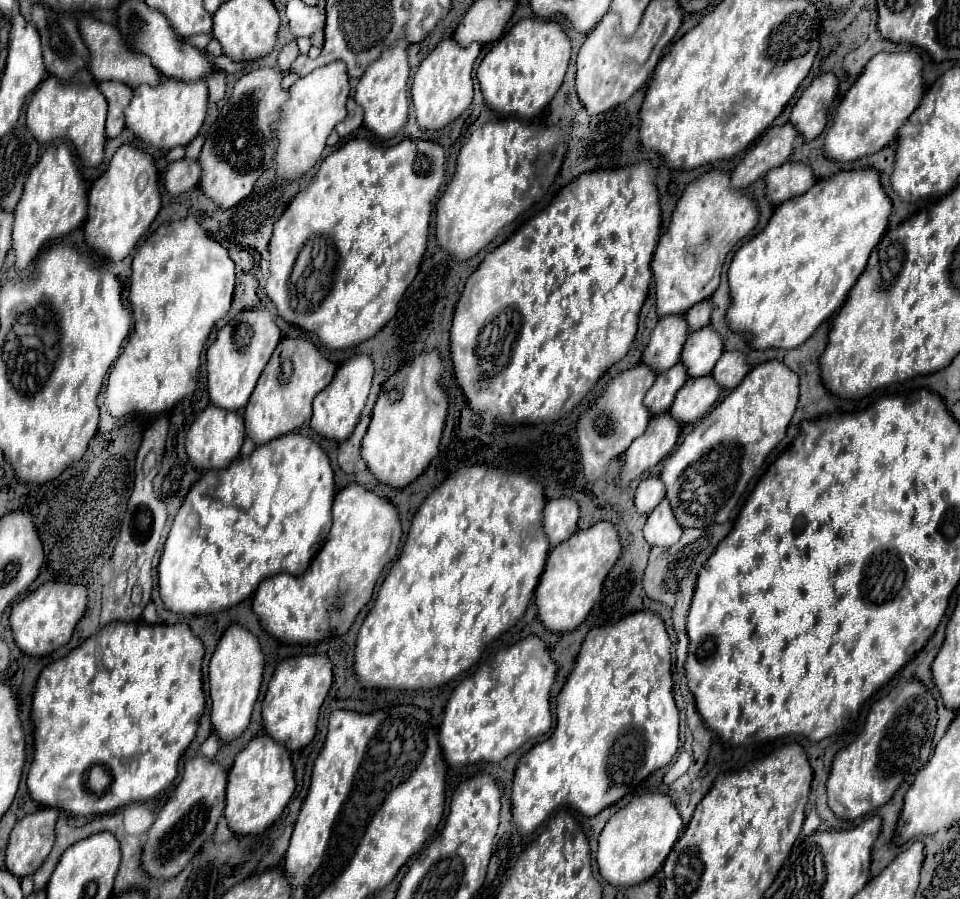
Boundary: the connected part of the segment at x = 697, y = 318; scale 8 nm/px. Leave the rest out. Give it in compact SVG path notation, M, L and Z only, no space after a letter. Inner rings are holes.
M706 300L706 302L698 302L698 306L690 308L686 312L686 322L690 326L690 330L700 330L704 326L710 324L710 316L712 316L712 302Z

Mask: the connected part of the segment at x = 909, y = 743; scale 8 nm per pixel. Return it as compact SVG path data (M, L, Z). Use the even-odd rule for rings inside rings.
M916 678L912 680L900 680L884 698L880 698L868 712L866 722L862 732L844 748L840 748L834 756L830 778L828 778L828 804L832 812L838 818L854 820L860 818L874 808L886 804L896 788L908 778L914 776L918 770L922 770L930 758L932 752L932 738L934 738L934 728L938 722L936 714L936 700L932 692Z

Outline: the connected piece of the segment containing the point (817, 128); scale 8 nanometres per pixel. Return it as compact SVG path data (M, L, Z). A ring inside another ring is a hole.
M824 72L814 78L814 82L794 104L790 124L804 136L804 140L812 140L824 130L828 110L836 98L836 90L838 78L832 72Z

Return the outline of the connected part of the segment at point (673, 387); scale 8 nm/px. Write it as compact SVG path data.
M678 362L676 366L672 366L666 374L658 374L654 386L646 392L644 404L650 408L652 414L660 414L666 412L672 406L672 400L676 396L676 392L680 390L680 386L688 380L686 374L686 366L682 366L682 362Z

